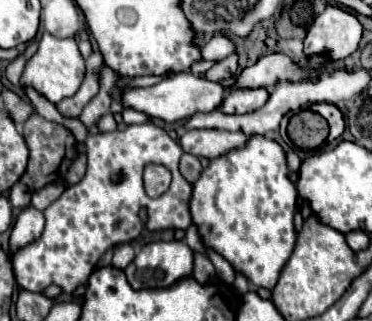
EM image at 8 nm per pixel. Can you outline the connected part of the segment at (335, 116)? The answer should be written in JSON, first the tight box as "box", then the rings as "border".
{"box":[312,104,344,142],"border":[[[314,104],[312,110],[322,114],[322,118],[330,124],[330,136],[328,136],[330,142],[336,140],[344,132],[344,116],[336,106],[332,106],[332,104]]]}

